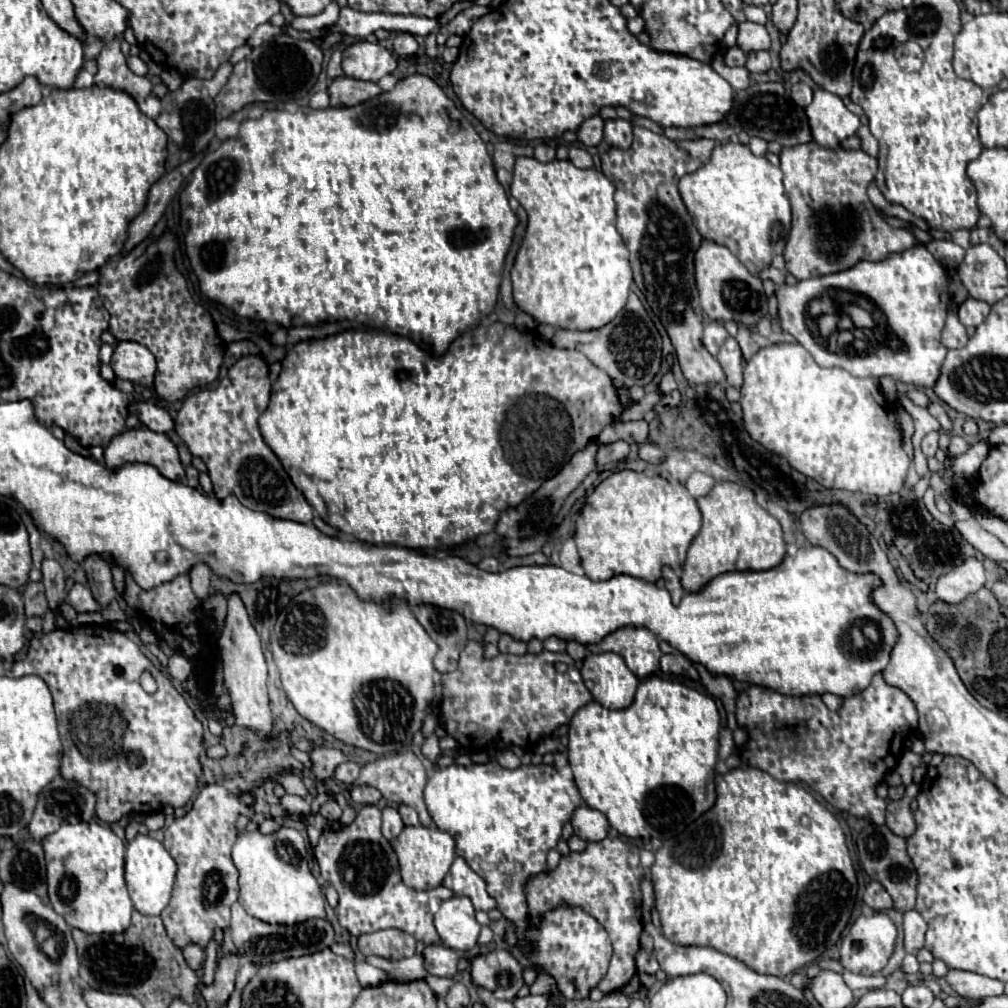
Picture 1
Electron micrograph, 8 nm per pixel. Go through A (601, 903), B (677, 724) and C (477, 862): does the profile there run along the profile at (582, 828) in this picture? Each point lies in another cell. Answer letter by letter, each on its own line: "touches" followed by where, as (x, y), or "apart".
A: touches (599, 840)
B: touches (601, 812)
C: touches (573, 812)

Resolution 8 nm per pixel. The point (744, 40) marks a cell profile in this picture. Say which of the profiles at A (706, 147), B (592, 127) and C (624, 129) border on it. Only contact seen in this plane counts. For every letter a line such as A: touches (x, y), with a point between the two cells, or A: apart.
A: apart
B: apart
C: apart

